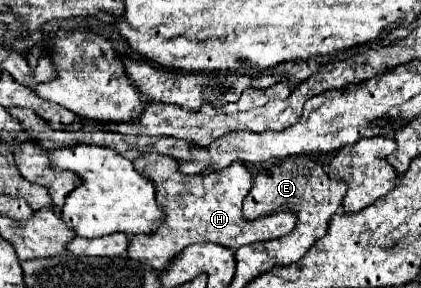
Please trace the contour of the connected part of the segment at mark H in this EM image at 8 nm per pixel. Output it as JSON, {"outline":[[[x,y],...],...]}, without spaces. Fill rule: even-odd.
{"outline":[[[147,155],[133,159],[133,167],[147,173],[155,185],[155,199],[165,207],[165,223],[155,231],[155,235],[133,235],[127,247],[131,259],[137,259],[157,271],[171,263],[171,259],[193,243],[211,241],[229,249],[239,249],[257,241],[269,241],[287,235],[295,227],[293,213],[277,213],[263,217],[259,221],[245,221],[241,213],[241,203],[249,193],[249,171],[243,163],[233,163],[227,169],[209,175],[181,175],[175,159],[165,155]]]}

